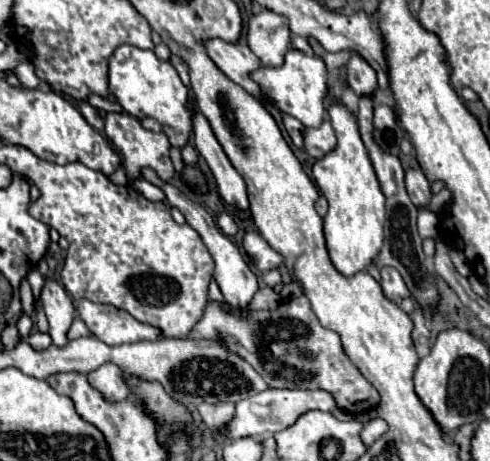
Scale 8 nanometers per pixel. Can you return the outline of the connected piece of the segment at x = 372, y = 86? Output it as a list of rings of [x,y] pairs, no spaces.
[[[351,54],[351,58],[349,58],[347,82],[355,90],[357,96],[373,94],[377,90],[375,70],[371,70],[371,66],[367,66],[367,62],[363,62],[363,58],[359,58],[359,54]]]

